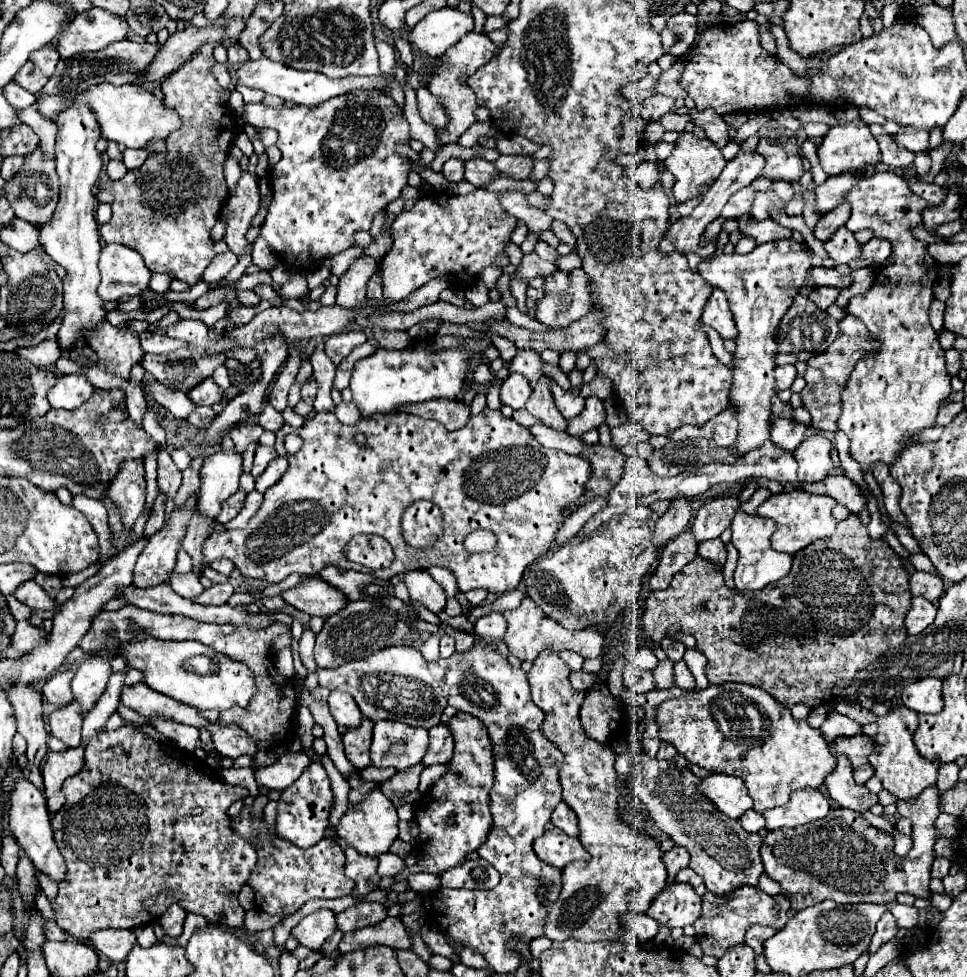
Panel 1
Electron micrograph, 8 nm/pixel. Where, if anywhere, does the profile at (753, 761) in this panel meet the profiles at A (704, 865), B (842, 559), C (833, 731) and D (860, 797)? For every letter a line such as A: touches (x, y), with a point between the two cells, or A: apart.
A: touches (684, 756)
B: touches (757, 687)
C: touches (823, 736)
D: touches (833, 768)

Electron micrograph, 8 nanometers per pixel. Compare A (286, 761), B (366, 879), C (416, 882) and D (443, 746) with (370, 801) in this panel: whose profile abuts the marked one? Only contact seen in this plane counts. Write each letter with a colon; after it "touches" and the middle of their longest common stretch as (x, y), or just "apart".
A: apart
B: touches (359, 851)
C: apart
D: apart

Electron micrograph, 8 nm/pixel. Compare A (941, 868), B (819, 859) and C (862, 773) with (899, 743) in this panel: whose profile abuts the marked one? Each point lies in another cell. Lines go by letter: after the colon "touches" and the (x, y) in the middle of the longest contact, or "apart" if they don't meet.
A: apart
B: touches (918, 795)
C: touches (871, 752)

